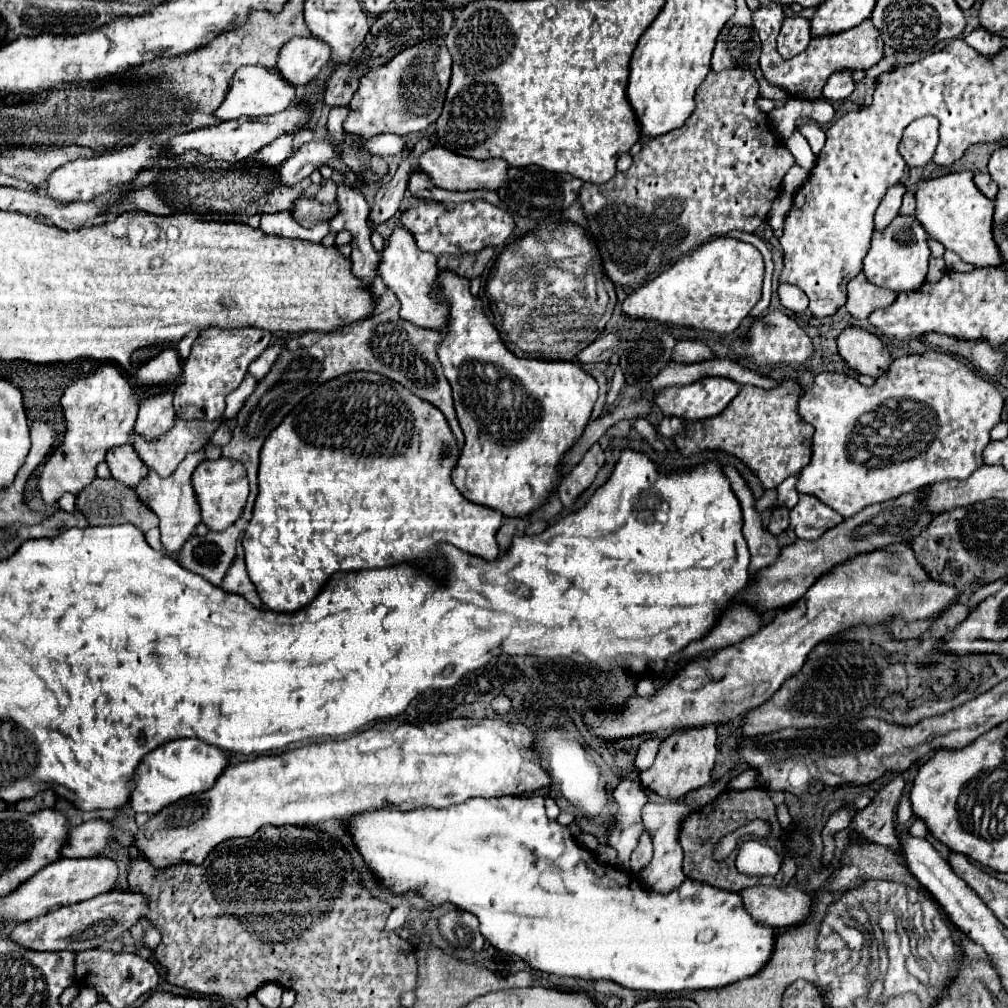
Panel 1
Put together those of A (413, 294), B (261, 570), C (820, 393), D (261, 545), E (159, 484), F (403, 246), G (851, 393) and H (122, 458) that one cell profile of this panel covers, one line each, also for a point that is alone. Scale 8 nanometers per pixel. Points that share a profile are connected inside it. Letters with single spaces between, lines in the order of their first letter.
A F
B D
C G
E
H

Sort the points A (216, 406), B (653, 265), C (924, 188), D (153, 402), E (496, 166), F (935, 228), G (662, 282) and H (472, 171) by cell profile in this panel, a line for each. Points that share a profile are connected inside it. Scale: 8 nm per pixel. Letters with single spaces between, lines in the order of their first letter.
A
B
C F
D
E H
G

